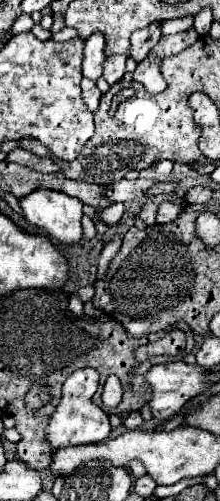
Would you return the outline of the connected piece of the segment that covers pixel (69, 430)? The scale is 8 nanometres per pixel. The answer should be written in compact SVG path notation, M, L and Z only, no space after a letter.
M92 367L74 371L62 387L62 401L54 415L50 417L50 423L46 427L46 441L50 447L64 449L64 447L76 447L76 445L88 445L88 443L102 443L110 435L110 421L108 413L104 413L98 405L92 403L92 395L99 386L98 371Z

